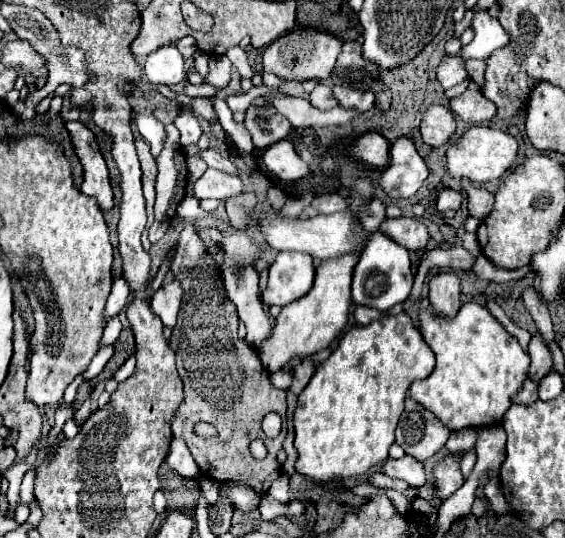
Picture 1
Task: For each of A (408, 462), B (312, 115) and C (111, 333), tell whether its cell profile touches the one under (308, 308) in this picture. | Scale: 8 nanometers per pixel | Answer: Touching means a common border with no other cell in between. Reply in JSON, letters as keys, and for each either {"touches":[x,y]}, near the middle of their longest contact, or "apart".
{"A":"apart","B":"apart","C":"apart"}

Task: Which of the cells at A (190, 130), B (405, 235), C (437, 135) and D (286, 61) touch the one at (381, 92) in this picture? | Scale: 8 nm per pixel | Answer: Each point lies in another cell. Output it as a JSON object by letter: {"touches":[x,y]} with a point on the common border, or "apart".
{"A":"apart","B":"apart","C":"apart","D":{"touches":[336,61]}}

